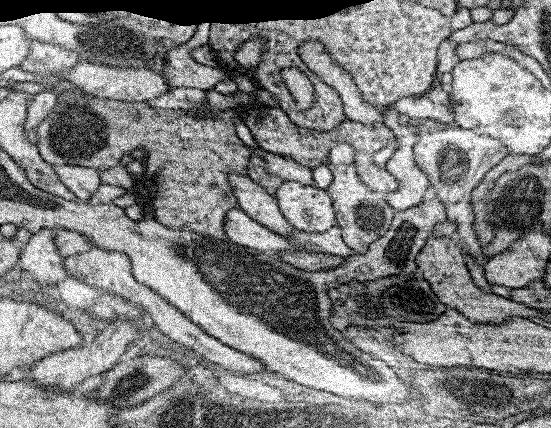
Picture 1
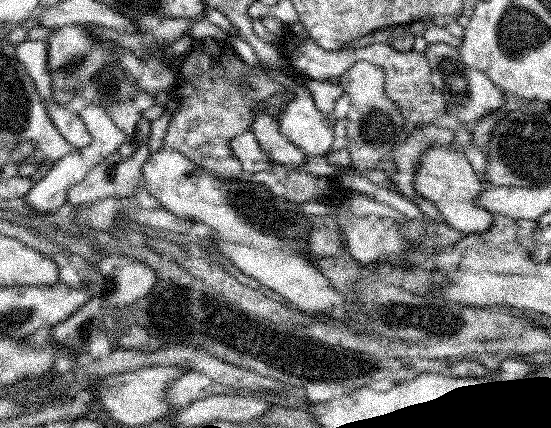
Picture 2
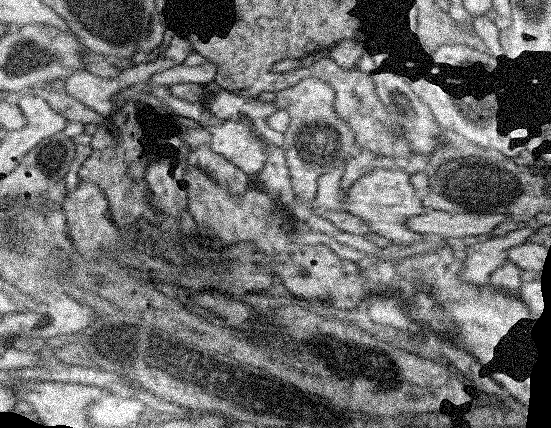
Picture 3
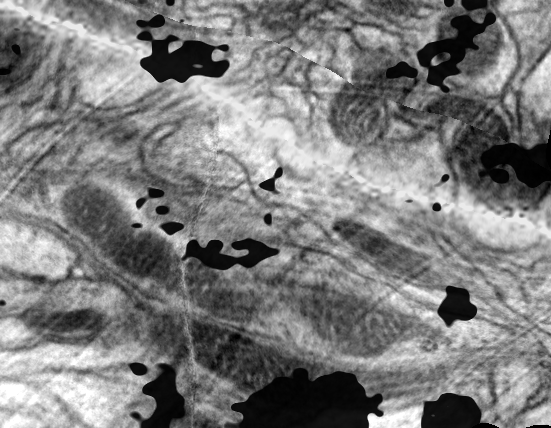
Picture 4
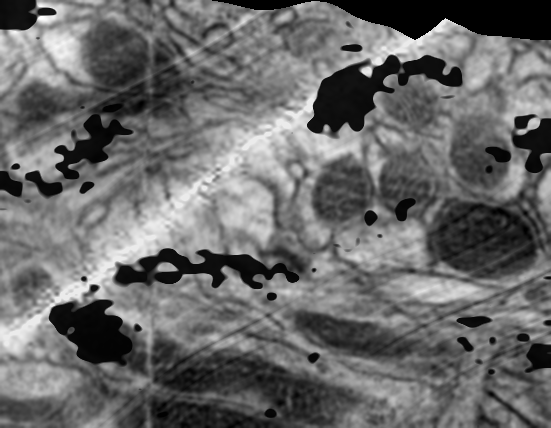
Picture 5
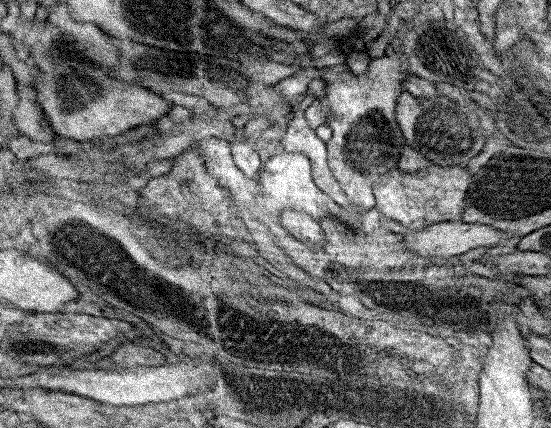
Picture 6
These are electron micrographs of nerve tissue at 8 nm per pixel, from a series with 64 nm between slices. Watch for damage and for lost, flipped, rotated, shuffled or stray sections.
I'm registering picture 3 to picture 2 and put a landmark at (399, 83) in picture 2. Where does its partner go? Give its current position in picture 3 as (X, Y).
(345, 107)

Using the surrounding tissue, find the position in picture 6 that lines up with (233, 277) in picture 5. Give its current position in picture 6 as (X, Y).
(291, 240)

